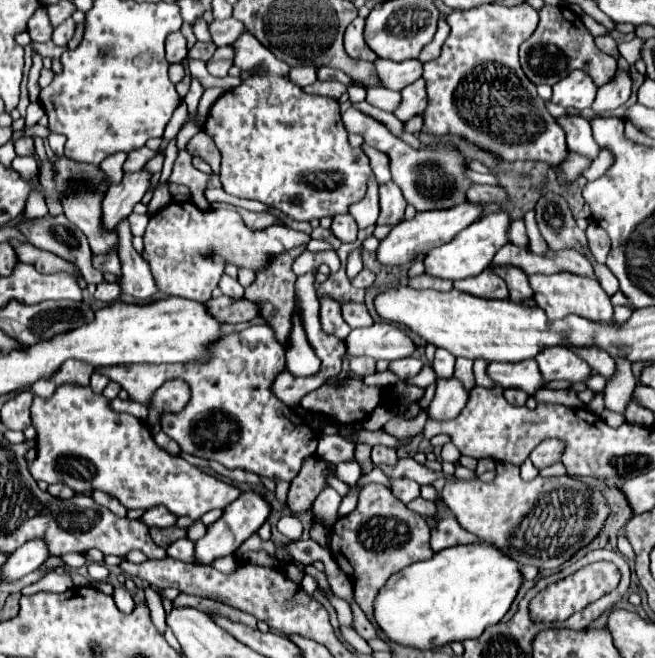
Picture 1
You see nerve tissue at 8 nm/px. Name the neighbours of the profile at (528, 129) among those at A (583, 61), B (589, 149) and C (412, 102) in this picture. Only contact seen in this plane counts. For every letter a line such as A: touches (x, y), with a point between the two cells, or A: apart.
A: touches (519, 49)
B: touches (563, 132)
C: touches (427, 94)

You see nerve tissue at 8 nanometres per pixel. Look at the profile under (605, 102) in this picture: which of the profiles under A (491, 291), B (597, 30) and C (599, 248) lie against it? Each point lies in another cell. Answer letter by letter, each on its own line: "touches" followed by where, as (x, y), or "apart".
A: apart
B: apart
C: apart

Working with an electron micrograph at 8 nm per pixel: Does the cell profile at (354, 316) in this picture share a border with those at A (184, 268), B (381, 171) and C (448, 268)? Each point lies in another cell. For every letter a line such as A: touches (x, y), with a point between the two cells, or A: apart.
A: apart
B: apart
C: apart

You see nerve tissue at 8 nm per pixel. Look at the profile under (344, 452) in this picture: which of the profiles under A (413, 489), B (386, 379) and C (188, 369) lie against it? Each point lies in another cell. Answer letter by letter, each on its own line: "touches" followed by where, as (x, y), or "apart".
A: apart
B: apart
C: touches (317, 442)

